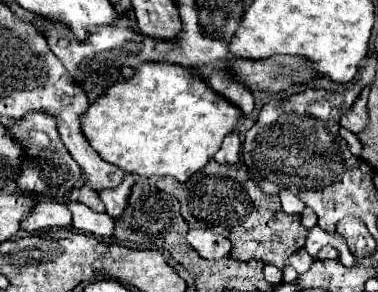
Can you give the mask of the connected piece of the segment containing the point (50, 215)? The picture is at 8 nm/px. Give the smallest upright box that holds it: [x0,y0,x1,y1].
[20,200,72,232]

